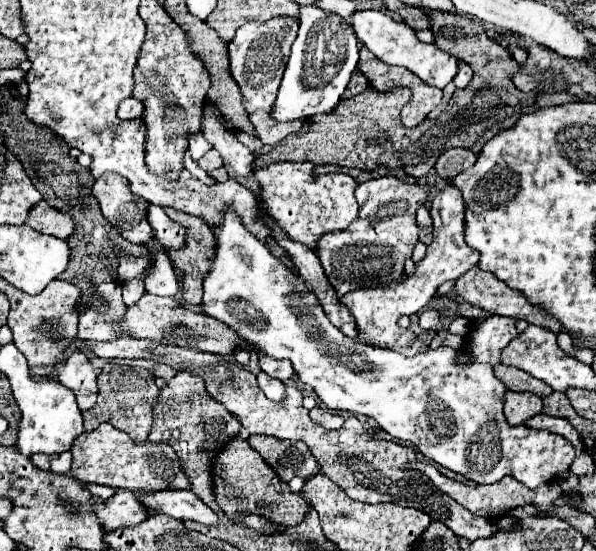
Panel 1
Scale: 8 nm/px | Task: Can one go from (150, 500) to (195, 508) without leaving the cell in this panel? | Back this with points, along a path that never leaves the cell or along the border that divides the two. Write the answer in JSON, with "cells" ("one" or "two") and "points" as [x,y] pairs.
{"cells":"one","points":[[173,511]]}

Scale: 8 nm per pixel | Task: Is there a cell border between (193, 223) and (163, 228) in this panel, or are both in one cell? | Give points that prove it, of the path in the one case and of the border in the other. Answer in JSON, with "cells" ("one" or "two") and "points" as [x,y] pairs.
{"cells":"two","points":[[163,207],[167,217],[170,217],[171,221],[178,222],[185,229],[183,246],[166,250]]}

